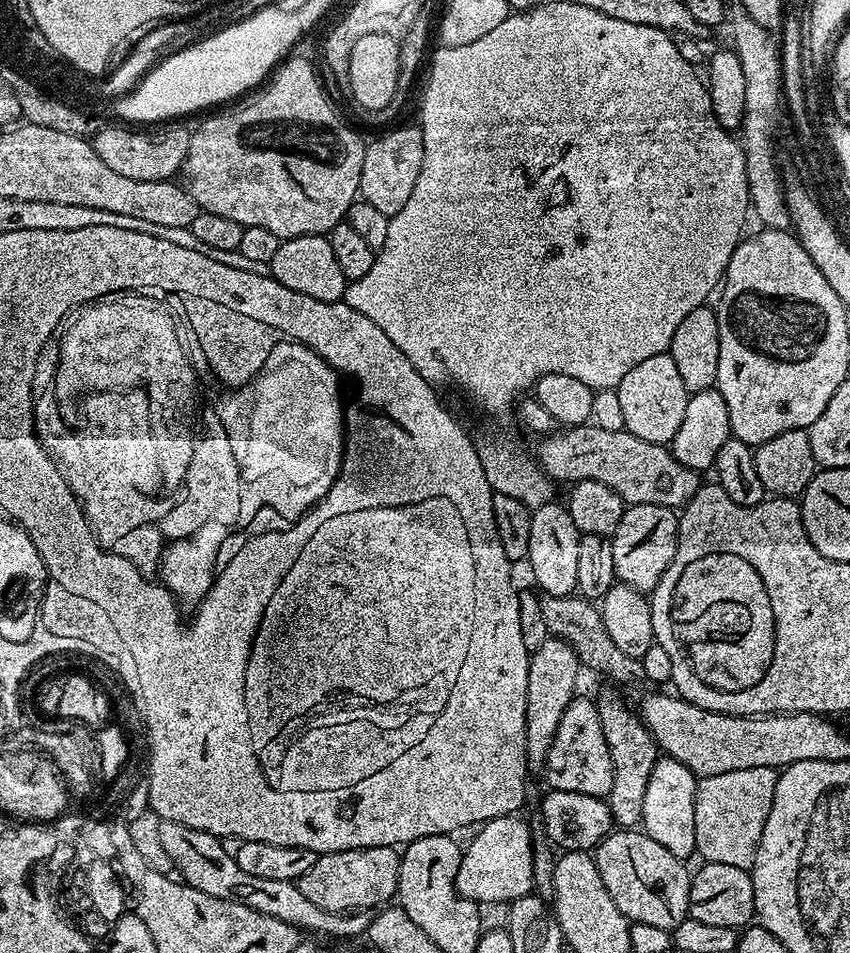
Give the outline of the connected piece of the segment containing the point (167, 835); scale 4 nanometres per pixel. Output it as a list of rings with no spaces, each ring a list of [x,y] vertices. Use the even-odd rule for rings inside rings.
[[[161,820],[159,825],[159,837],[162,840],[162,847],[166,854],[170,856],[173,869],[178,873],[179,879],[183,883],[189,884],[194,890],[202,890],[202,894],[210,894],[214,898],[223,900],[233,900],[242,906],[250,906],[250,910],[258,910],[258,914],[270,914],[274,918],[282,918],[290,926],[305,930],[307,932],[326,932],[330,936],[360,936],[367,933],[373,913],[368,910],[353,910],[347,914],[339,912],[327,912],[322,910],[322,906],[314,906],[314,902],[309,902],[298,890],[295,882],[274,882],[270,878],[254,878],[254,874],[246,874],[242,866],[238,866],[236,858],[231,857],[222,850],[222,842],[219,836],[211,836],[208,832],[194,830],[185,824]]]

